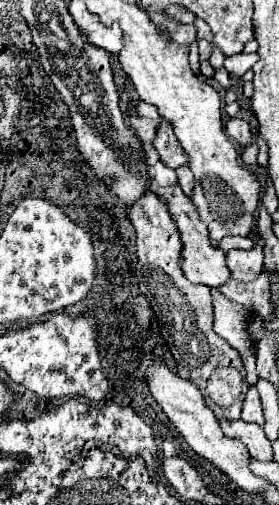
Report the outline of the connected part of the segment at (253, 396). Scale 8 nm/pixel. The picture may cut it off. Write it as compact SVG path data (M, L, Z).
M249 388L247 396L245 396L245 402L243 402L243 412L241 412L241 418L245 422L255 422L259 426L263 426L263 408L261 408L261 400L259 400L259 392L257 388Z

